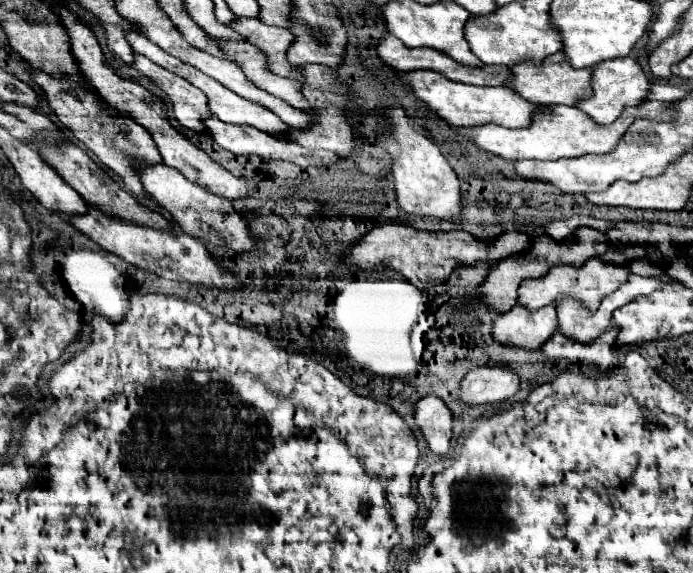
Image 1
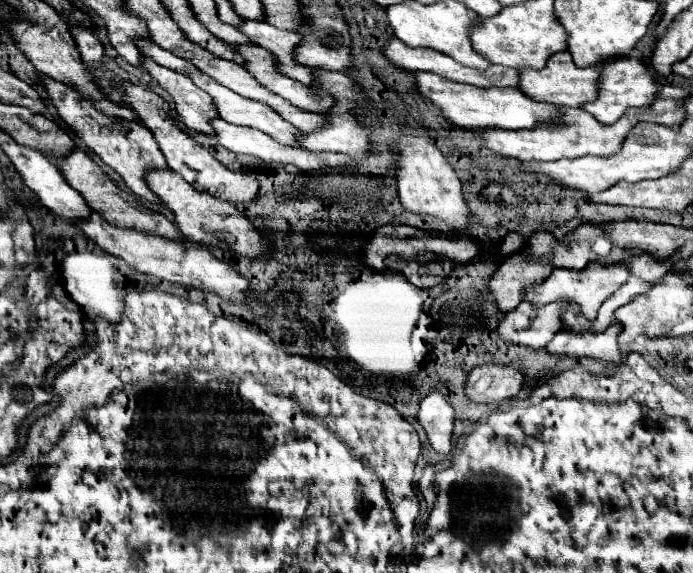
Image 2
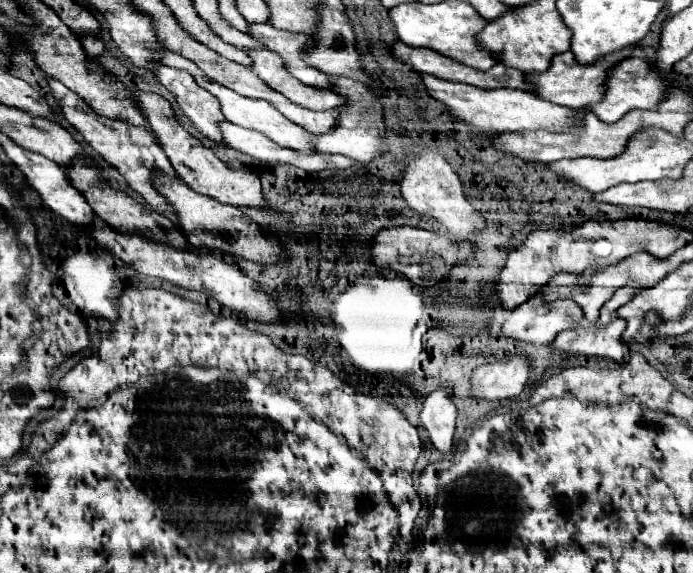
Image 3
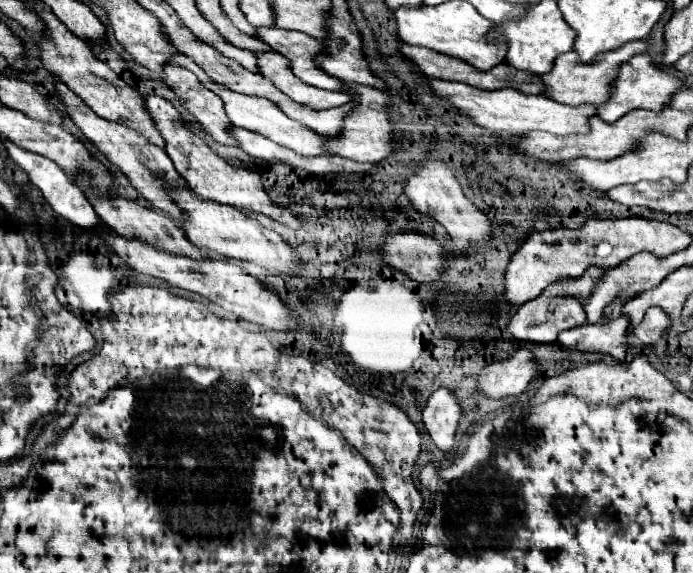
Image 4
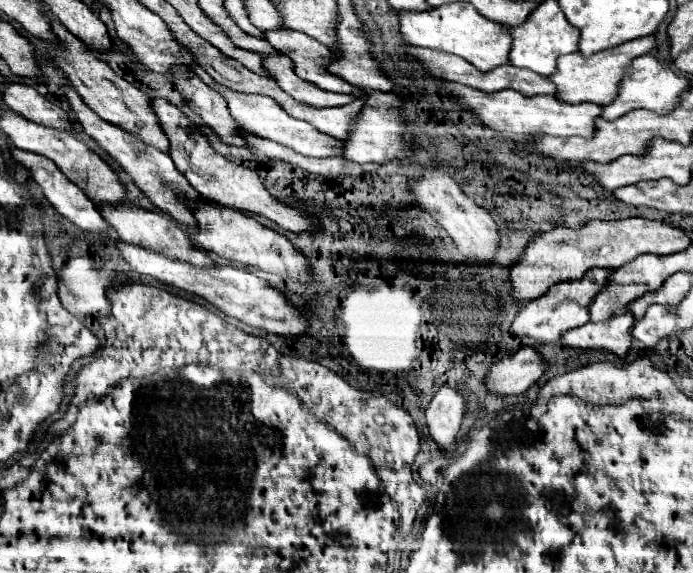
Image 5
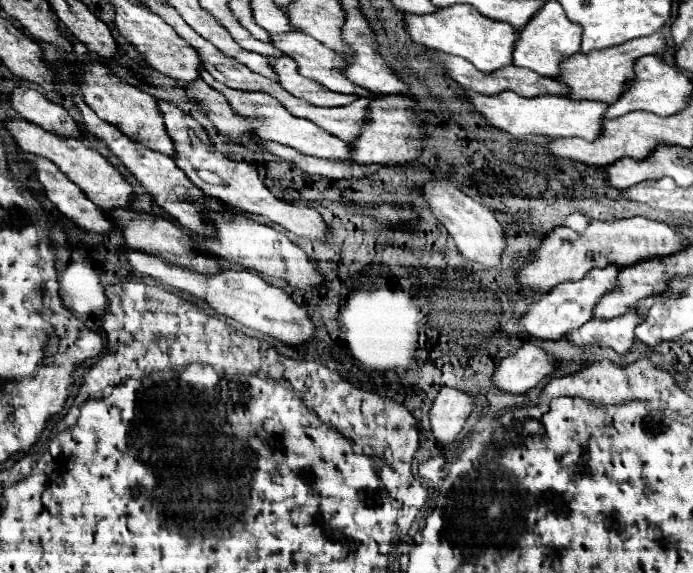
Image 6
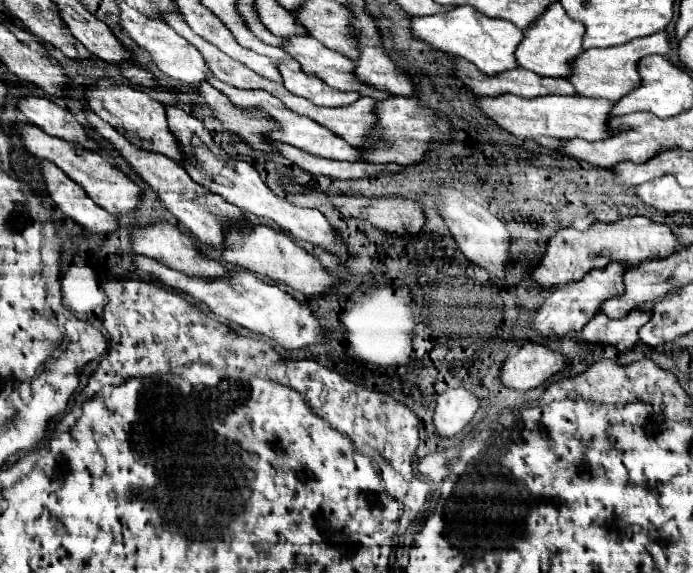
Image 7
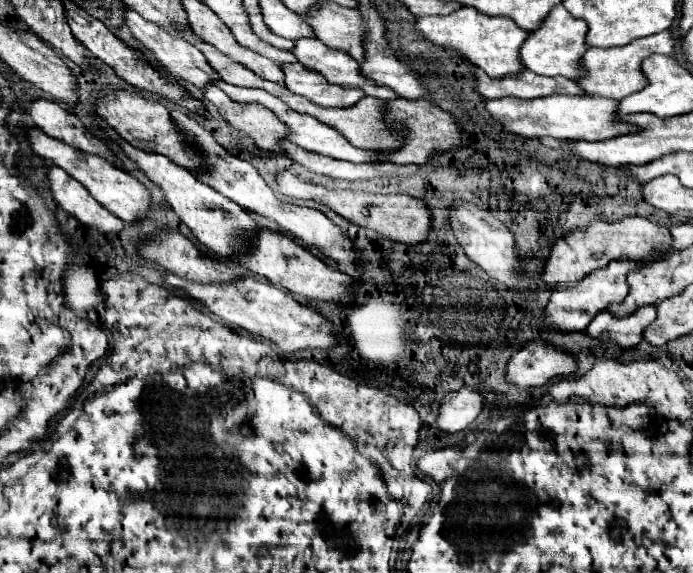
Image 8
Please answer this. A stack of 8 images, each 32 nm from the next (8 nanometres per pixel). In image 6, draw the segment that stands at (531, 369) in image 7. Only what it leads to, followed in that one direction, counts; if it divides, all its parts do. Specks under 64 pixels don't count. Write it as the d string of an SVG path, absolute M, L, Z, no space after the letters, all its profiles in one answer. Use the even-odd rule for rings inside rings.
M524 342L516 354L504 358L494 372L494 384L500 390L522 394L540 384L542 378L550 376L558 368L560 360L548 354L544 348Z

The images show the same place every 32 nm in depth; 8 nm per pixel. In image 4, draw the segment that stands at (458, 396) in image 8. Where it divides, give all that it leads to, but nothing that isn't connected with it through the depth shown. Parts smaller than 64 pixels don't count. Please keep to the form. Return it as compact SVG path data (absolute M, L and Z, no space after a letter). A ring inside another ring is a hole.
M448 388L436 390L430 396L430 400L422 412L428 434L432 436L434 444L444 452L448 452L454 444L454 434L456 434L456 428L460 422L460 414L462 414L460 400Z

